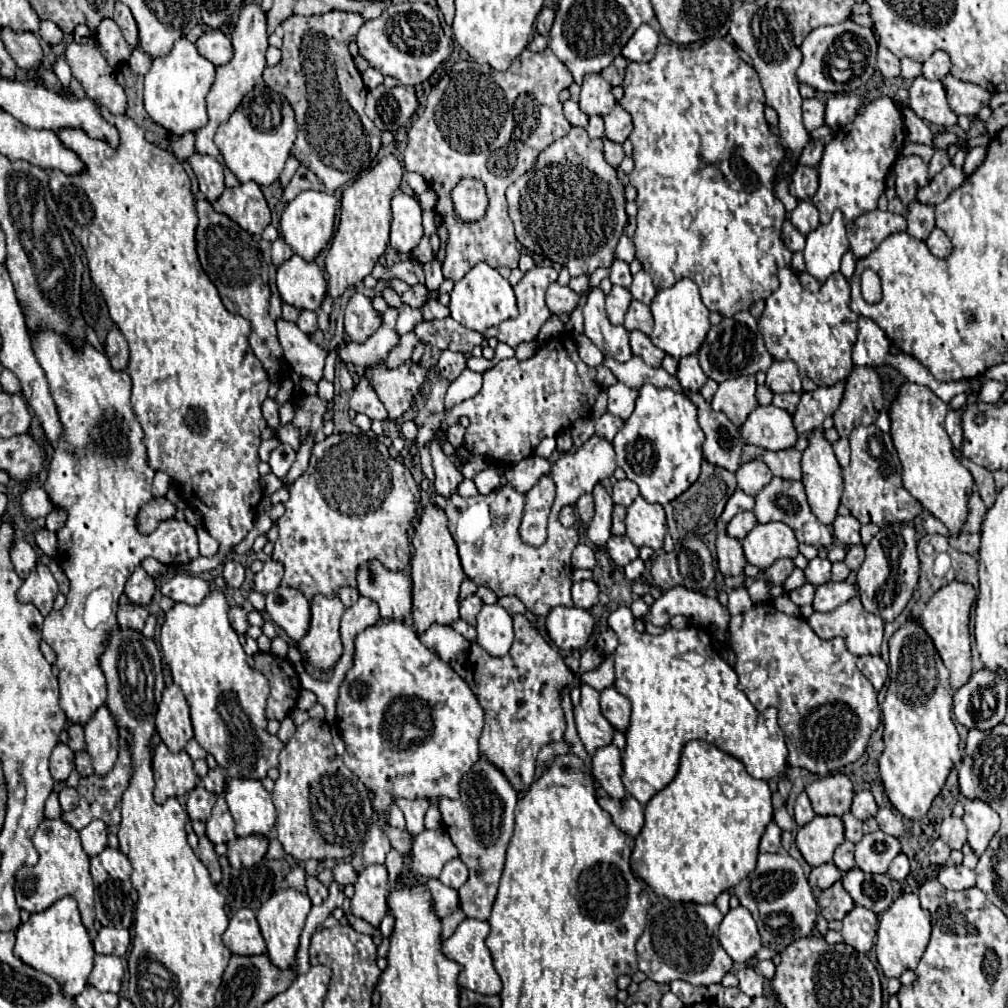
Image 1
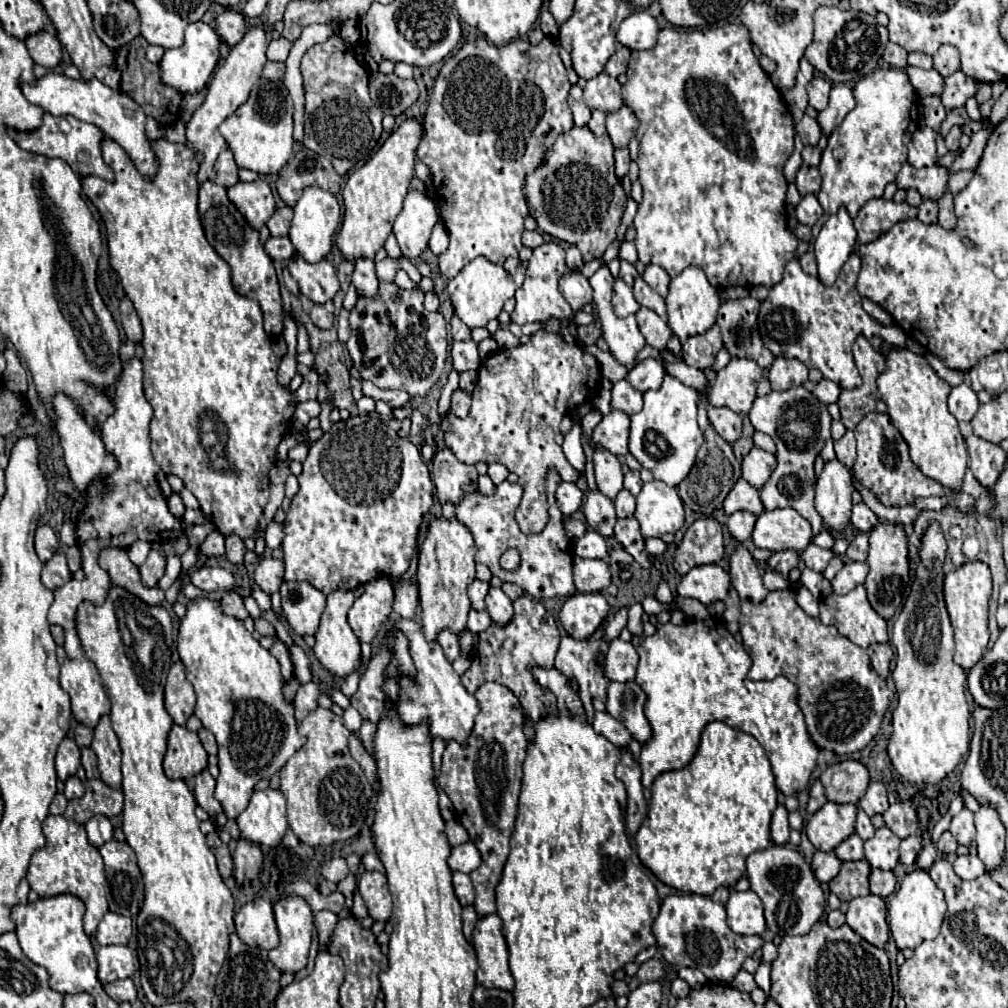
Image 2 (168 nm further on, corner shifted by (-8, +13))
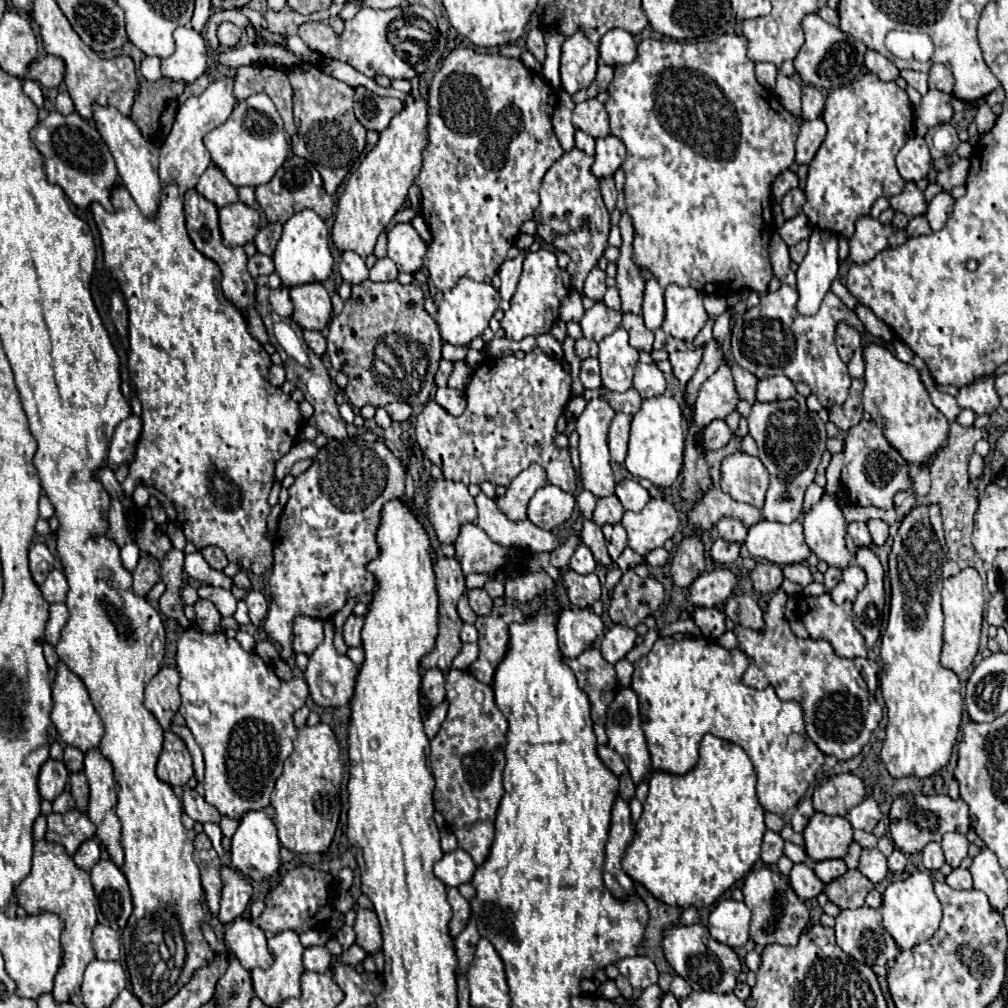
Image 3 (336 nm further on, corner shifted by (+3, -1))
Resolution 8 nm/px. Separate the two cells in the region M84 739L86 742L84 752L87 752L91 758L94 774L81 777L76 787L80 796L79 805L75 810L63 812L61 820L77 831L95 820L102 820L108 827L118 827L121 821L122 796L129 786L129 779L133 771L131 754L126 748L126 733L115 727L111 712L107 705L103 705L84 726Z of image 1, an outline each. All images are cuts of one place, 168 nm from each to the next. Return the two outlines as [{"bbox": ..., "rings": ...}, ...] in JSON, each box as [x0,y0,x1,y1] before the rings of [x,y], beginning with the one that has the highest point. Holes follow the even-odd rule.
[{"bbox":[84,705,119,776],"rings":[[[107,705],[98,708],[95,715],[90,718],[88,724],[84,726],[84,739],[86,742],[84,752],[87,752],[91,758],[91,765],[93,765],[94,773],[98,776],[106,776],[113,770],[115,763],[117,763],[119,755],[119,729],[115,727],[115,721]]]},{"bbox":[61,729,133,831],"rings":[[[120,729],[119,735],[119,755],[113,770],[109,774],[106,774],[106,776],[98,776],[97,773],[94,773],[89,777],[81,777],[76,787],[77,793],[80,796],[79,805],[75,810],[62,813],[61,820],[74,830],[80,831],[95,820],[102,820],[108,827],[118,827],[121,821],[122,796],[127,786],[129,786],[129,779],[133,771],[133,762],[131,754],[126,748],[126,733]]]}]

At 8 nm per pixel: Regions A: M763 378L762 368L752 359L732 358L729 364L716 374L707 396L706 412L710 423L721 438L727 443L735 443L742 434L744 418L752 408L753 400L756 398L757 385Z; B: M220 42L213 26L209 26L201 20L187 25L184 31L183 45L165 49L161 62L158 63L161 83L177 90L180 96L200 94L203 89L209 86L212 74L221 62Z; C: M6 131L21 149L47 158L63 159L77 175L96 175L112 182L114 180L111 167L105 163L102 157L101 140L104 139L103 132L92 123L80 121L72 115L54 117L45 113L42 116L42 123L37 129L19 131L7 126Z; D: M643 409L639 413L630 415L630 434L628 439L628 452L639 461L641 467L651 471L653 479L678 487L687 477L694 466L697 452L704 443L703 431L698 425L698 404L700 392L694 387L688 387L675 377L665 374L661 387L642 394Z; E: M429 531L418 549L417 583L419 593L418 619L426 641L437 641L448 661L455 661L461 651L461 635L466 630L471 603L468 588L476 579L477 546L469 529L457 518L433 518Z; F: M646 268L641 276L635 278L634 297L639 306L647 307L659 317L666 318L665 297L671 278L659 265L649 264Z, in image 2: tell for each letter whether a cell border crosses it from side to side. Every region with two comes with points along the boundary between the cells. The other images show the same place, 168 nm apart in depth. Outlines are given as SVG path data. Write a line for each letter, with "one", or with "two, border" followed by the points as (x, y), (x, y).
A: two, border (709, 401), (716, 406), (727, 406), (743, 418)
B: one
C: one
D: one
E: two, border (460, 635), (446, 627), (437, 634), (436, 640)
F: two, border (639, 276), (652, 288), (664, 298)

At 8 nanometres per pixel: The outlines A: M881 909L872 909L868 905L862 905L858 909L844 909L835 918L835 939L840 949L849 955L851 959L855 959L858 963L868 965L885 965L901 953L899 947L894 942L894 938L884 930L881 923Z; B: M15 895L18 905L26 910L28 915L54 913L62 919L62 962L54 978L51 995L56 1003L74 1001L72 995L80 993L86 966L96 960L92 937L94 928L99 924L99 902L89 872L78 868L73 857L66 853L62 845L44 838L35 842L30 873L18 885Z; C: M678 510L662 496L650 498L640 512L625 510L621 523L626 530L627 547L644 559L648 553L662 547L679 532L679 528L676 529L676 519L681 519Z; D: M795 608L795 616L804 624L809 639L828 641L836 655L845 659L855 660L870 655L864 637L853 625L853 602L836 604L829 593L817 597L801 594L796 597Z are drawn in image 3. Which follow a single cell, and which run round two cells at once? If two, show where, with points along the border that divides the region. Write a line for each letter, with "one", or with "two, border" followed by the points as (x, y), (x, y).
A: one
B: one
C: one
D: one

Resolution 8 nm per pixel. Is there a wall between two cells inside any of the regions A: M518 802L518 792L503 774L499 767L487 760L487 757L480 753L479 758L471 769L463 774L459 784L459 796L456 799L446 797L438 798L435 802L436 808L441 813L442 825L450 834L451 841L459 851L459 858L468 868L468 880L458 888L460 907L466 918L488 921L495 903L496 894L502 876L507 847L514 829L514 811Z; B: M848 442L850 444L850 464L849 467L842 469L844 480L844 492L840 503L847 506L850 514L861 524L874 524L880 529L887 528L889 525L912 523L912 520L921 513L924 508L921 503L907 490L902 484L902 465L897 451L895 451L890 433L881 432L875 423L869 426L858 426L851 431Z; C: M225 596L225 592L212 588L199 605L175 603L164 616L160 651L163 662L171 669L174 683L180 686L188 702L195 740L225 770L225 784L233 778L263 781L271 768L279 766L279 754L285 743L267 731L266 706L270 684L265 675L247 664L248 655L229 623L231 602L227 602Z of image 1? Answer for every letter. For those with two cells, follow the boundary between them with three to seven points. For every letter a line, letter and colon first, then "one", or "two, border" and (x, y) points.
A: one
B: one
C: one

